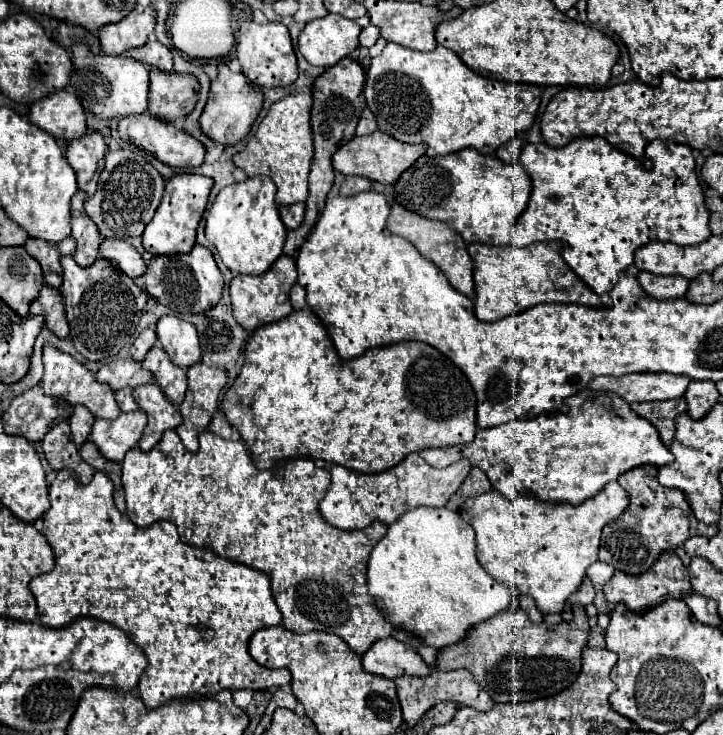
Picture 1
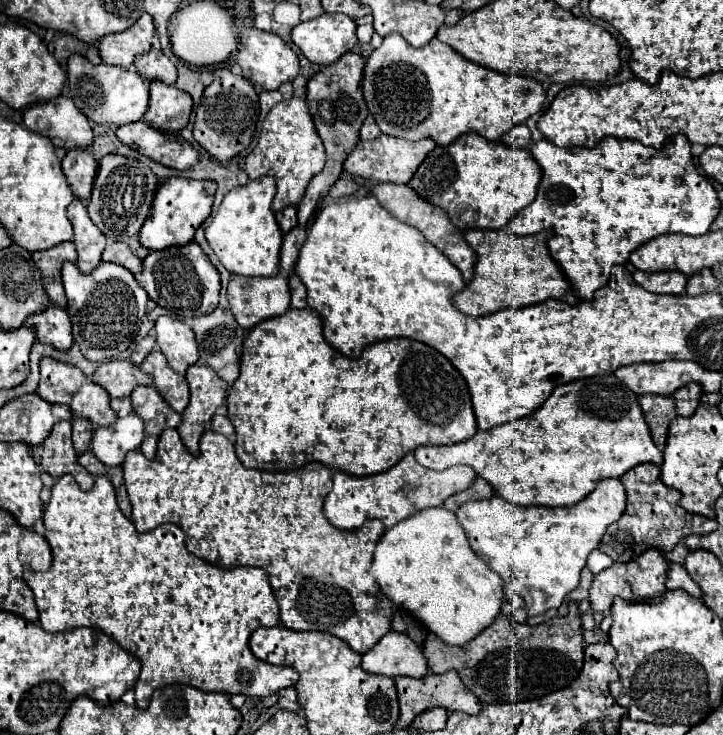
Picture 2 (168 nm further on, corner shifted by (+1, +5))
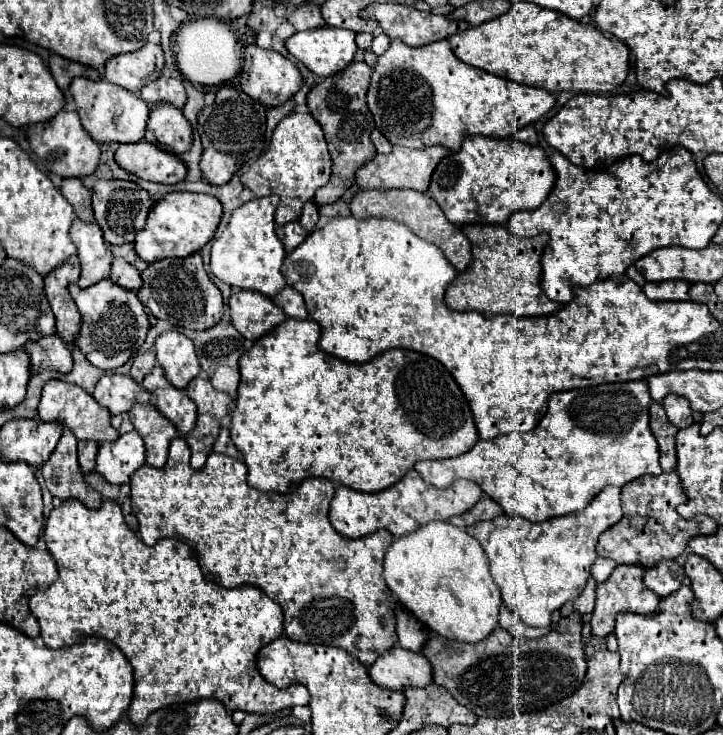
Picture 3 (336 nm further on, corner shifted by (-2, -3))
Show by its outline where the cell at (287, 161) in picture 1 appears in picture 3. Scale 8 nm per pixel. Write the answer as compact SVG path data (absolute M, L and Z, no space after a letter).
M291 113L279 121L279 125L273 131L267 153L259 157L249 167L247 173L241 175L241 183L249 187L255 193L255 197L277 193L281 201L275 211L275 223L285 225L289 221L299 219L303 205L313 199L315 191L321 185L325 185L329 177L331 177L331 157L327 151L321 125L311 117L311 113Z

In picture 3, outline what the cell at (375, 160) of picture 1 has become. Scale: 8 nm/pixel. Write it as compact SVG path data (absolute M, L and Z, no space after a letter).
M395 145L391 153L387 155L375 155L373 161L367 161L357 173L355 173L355 183L361 189L393 189L393 187L405 187L405 189L415 189L415 191L427 191L429 179L437 163L449 153L445 147L427 147L427 149L409 149Z

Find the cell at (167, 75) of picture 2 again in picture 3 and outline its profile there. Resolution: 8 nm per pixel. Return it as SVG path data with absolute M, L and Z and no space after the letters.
M159 75L157 79L153 79L153 83L147 83L139 95L147 101L147 103L157 103L157 101L167 101L173 103L177 109L181 109L185 105L185 87L183 81L173 79L169 75Z

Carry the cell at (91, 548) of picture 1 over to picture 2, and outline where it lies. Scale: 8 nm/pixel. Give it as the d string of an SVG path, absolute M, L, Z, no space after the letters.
M72 475L60 477L52 487L52 497L42 519L54 563L48 573L26 571L24 575L24 581L34 593L40 627L48 633L92 627L110 635L132 653L142 665L134 687L138 709L148 707L156 689L174 683L192 685L202 691L226 695L242 693L250 697L266 697L298 683L300 675L292 667L268 665L256 659L248 647L252 631L258 627L274 627L280 621L278 603L268 575L262 573L262 569L236 567L226 571L190 555L184 545L182 529L172 523L160 525L150 533L138 533L134 523L118 509L114 487L104 475L96 479L94 489L90 491L82 491Z

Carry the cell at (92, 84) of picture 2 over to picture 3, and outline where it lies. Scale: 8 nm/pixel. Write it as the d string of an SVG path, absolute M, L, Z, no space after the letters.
M77 77L71 81L71 95L77 103L77 113L83 127L97 143L137 143L143 141L145 125L149 117L149 105L133 91L123 91L121 87L109 83L107 79L91 81L87 77Z

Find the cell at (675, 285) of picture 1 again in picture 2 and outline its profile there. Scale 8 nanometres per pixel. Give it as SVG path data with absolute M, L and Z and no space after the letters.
M634 271L634 281L646 291L660 295L678 295L686 287L686 275L678 271L662 271L662 273Z

